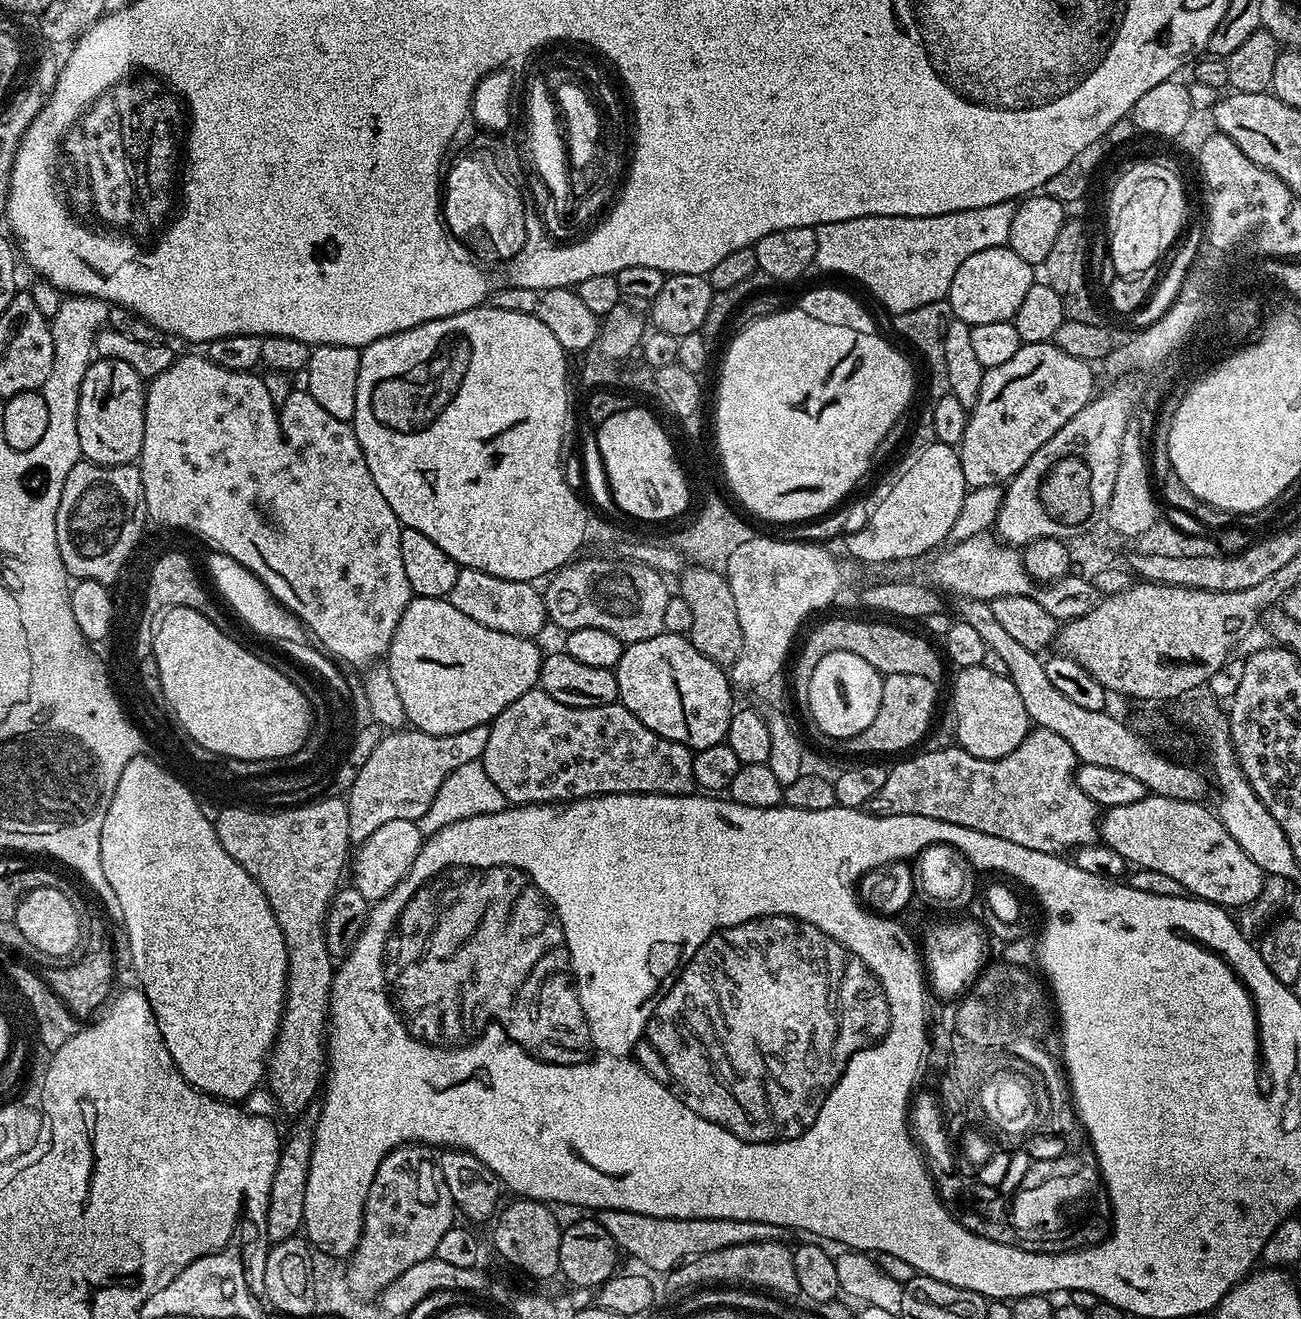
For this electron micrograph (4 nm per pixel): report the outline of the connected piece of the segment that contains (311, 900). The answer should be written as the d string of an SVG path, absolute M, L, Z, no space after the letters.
M328 794L325 800L316 800L313 804L302 805L301 808L288 808L285 812L255 812L252 808L224 808L220 812L219 809L219 811L215 813L214 823L216 826L216 833L218 834L218 842L222 842L222 850L226 850L226 854L230 854L230 858L234 858L234 862L238 862L246 870L246 874L250 874L254 878L254 882L258 882L258 886L262 886L262 890L266 894L266 902L270 902L270 910L274 910L274 918L278 918L280 929L282 930L284 941L286 942L286 950L288 951L288 981L286 982L286 994L284 995L284 1013L280 1015L280 1029L276 1035L276 1041L272 1044L272 1050L268 1053L266 1088L268 1084L269 1090L272 1091L273 1098L276 1099L290 1115L296 1116L299 1112L307 1110L308 1103L310 1103L315 1096L317 1099L318 1093L322 1088L322 1081L326 1076L326 1021L328 1019L328 1003L330 1002L330 994L332 993L334 957L330 950L327 949L325 920L331 906L332 898L337 892L337 889L341 887L342 881L340 881L340 875L342 875L343 872L345 875L346 865L350 860L348 806L339 795Z

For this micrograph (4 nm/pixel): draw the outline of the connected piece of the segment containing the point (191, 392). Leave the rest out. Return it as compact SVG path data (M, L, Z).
M204 354L181 355L169 368L162 370L162 374L150 381L144 394L146 434L138 461L144 495L151 504L152 512L160 519L180 523L180 520L186 518L184 514L198 514L200 530L208 530L208 541L215 551L229 555L246 570L252 571L265 584L273 599L296 616L313 637L316 635L337 661L345 660L359 670L367 669L387 653L394 638L394 630L413 597L410 582L406 580L406 569L402 566L400 519L394 510L390 510L386 498L382 498L382 490L378 490L378 485L374 483L370 466L366 466L366 458L362 454L362 446L358 446L358 438L349 421L334 418L334 414L326 414L326 410L322 410L322 406L318 406L318 402L314 402L307 392L295 390L289 391L280 413L276 414L276 404L267 386L252 375L256 374L248 370L232 372L218 366Z

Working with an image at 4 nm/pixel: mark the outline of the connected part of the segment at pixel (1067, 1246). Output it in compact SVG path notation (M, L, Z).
M1103 1171L1102 1176L1092 1178L1084 1192L1064 1200L1066 1202L1058 1208L1058 1226L1050 1232L1038 1232L1038 1236L1028 1246L1030 1256L1080 1256L1080 1252L1088 1249L1100 1249L1105 1241L1098 1236L1098 1232L1108 1232L1108 1237L1115 1239L1115 1199L1107 1173Z

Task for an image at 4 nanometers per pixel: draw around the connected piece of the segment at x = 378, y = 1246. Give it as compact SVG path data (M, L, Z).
M424 1142L400 1144L383 1158L370 1182L370 1190L364 1207L364 1228L360 1231L360 1241L353 1250L346 1264L348 1284L356 1296L361 1298L379 1297L380 1291L398 1274L410 1270L418 1262L426 1262L426 1258L436 1255L438 1241L454 1226L452 1219L457 1219L456 1203L450 1198L450 1190L446 1186L446 1178L442 1178L440 1161L433 1149Z

